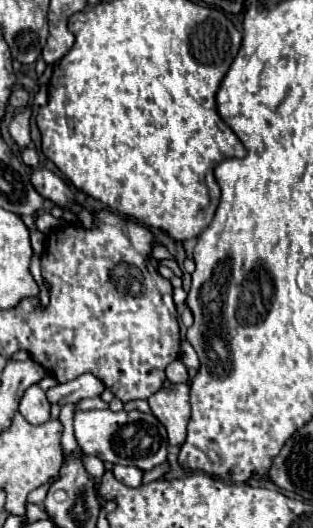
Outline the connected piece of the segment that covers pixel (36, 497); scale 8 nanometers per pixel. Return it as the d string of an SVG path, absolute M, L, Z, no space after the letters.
M58 475L56 477L52 477L48 483L44 483L42 487L38 487L36 491L32 491L30 495L28 495L28 503L36 503L36 505L40 505L44 499L46 499L46 493L48 493L48 487L54 483L58 479Z

